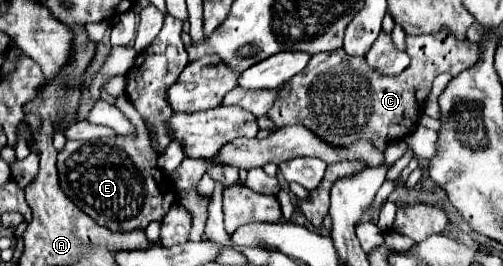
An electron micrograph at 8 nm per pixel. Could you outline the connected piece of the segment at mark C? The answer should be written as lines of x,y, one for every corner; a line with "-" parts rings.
439,31
439,33
429,33
429,35
417,35
417,37
407,37
407,53
411,57
411,65
395,77
385,77
377,75
363,59
345,55
343,49
337,49
333,53
317,53
309,59
305,71
297,73
293,79
283,83
279,89
279,97
273,103
273,107
267,111
269,119
275,123
275,127
283,125
305,125
313,129
321,139
325,139
331,145
337,147
347,147
347,143
353,143
355,139
369,139
377,149
385,151
385,147
391,141
403,139
405,135
413,133
417,127
417,117
423,111
423,103
431,91
431,83
439,73
451,73
457,77
461,71
473,67
481,59
481,49
475,43
461,41
449,31

